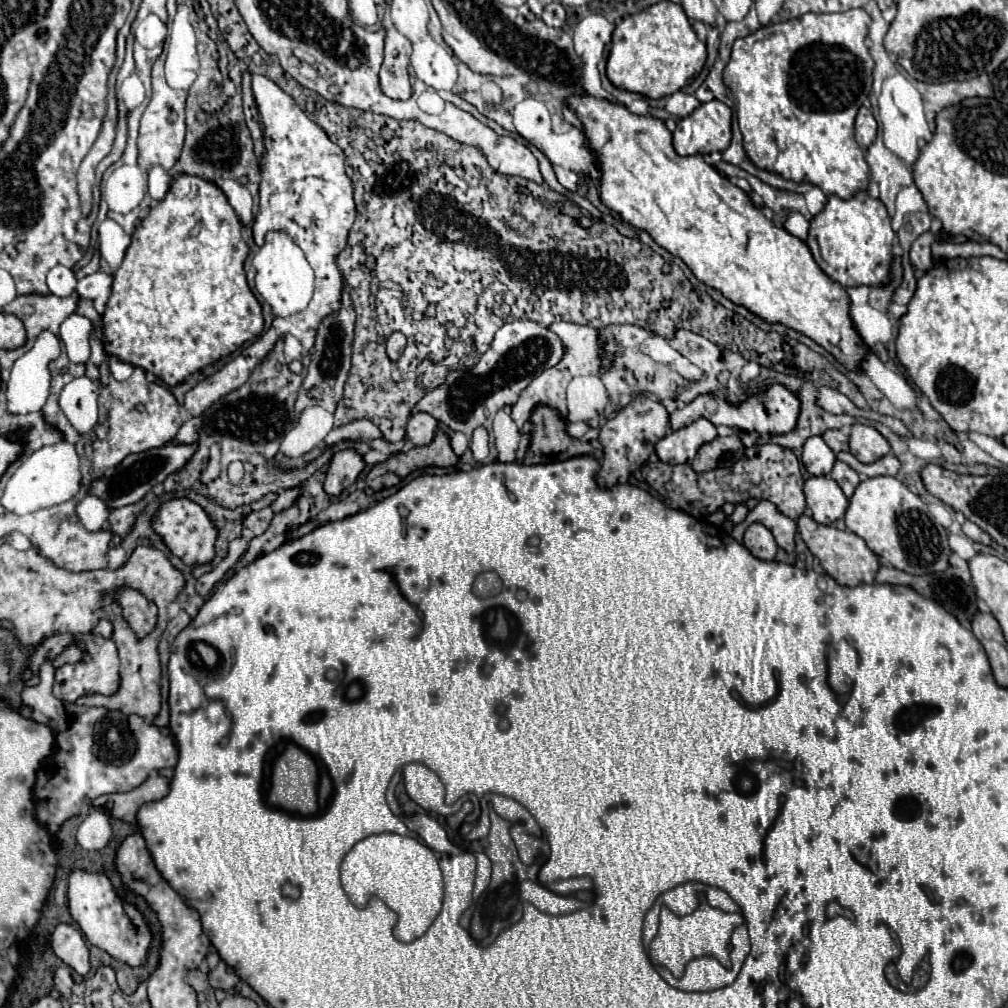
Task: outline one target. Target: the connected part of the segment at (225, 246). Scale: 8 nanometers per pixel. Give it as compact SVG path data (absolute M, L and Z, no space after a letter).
M194 175L176 177L172 181L166 197L156 207L150 207L150 213L136 225L136 229L132 233L132 243L126 249L124 261L114 273L112 295L108 299L106 311L102 315L104 349L106 349L106 353L108 355L116 355L120 361L126 361L126 363L142 367L144 371L154 373L166 385L174 387L174 385L182 383L186 377L190 377L194 371L200 371L204 365L208 365L208 363L212 363L212 361L216 361L220 357L228 357L238 347L242 347L246 341L256 339L262 333L262 329L264 329L264 317L262 317L262 305L258 303L258 299L254 297L254 293L250 291L248 281L246 281L246 273L244 273L246 257L248 257L248 245L242 239L242 225L240 225L232 205L228 203L226 195L222 193L222 189L218 189L214 183L210 183L210 181L202 179L202 177L194 177Z

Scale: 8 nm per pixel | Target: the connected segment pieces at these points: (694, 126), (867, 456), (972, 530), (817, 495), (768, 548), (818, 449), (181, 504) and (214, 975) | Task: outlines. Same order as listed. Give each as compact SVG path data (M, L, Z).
M722 101L702 103L686 119L678 121L674 135L674 149L680 155L708 155L724 151L730 145L732 111Z
M854 423L848 439L850 439L850 453L862 463L874 463L886 453L890 453L888 441L874 427Z
M968 519L962 523L962 531L970 537L970 539L974 539L974 541L980 541L980 543L990 543L990 537L978 527L978 525L974 525L974 523L970 523Z
M808 477L804 483L804 497L814 521L822 525L832 525L836 519L844 517L848 507L846 495L830 477Z
M750 525L744 533L744 547L758 559L762 561L772 561L776 557L778 545L772 537L772 533L764 525Z
M814 437L804 443L802 463L810 475L828 475L834 467L834 461L836 461L836 455L824 443L822 437Z
M172 499L164 503L154 517L154 531L162 537L166 547L180 557L186 565L196 563L210 563L214 557L214 543L216 543L216 527L204 513L204 509L188 499Z
M220 961L210 973L208 973L208 979L210 979L210 985L214 989L222 989L222 991L232 991L236 987L236 983L240 981L238 975L224 963Z

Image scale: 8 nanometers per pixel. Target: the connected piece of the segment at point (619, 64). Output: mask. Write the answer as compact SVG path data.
M660 1L616 25L606 71L614 87L660 99L682 89L704 67L704 61L706 45L696 37L684 9L672 1Z

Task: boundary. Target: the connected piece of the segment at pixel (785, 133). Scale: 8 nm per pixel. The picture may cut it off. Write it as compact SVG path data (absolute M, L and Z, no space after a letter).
M850 9L844 13L806 13L798 19L790 19L790 21L782 21L782 23L770 23L766 27L760 27L756 33L734 41L732 57L724 69L724 83L736 99L736 117L738 117L738 125L740 125L742 137L744 137L744 151L756 167L778 173L786 179L796 181L796 183L808 181L808 183L820 187L826 195L838 195L840 199L850 199L854 193L866 191L870 169L868 169L868 163L864 159L864 153L860 151L860 147L854 141L854 117L856 117L862 101L870 95L870 89L872 89L874 61L872 61L868 47L864 43L866 35L868 35L868 25L870 25L870 15L864 9Z

